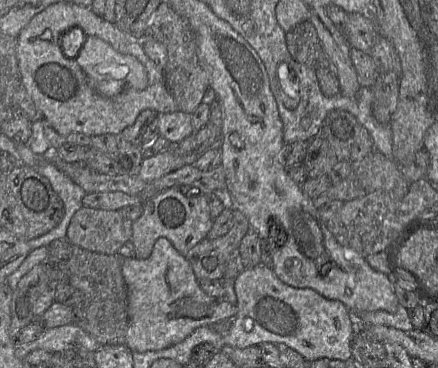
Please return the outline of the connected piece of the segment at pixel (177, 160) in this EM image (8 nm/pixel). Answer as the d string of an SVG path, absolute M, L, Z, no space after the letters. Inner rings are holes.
M167 149L155 156L144 158L137 176L145 182L152 182L184 165L193 165L198 157L194 151L179 155Z

